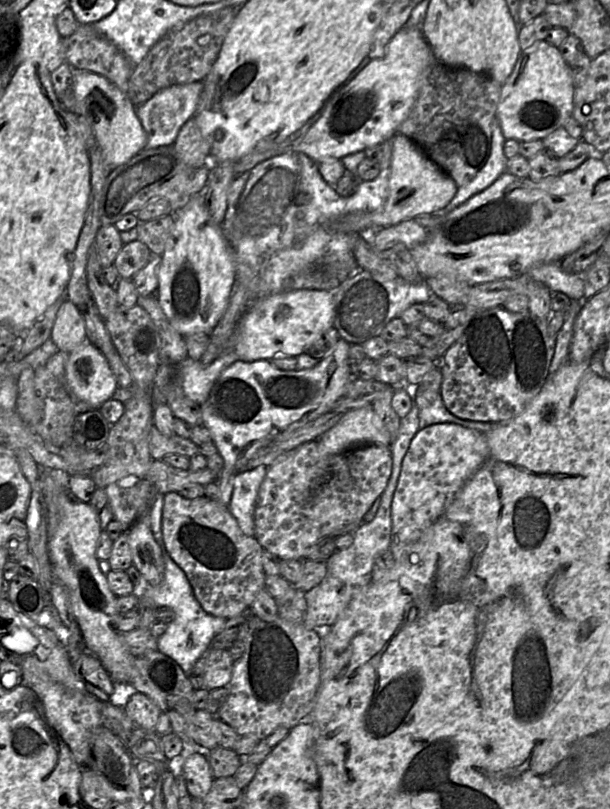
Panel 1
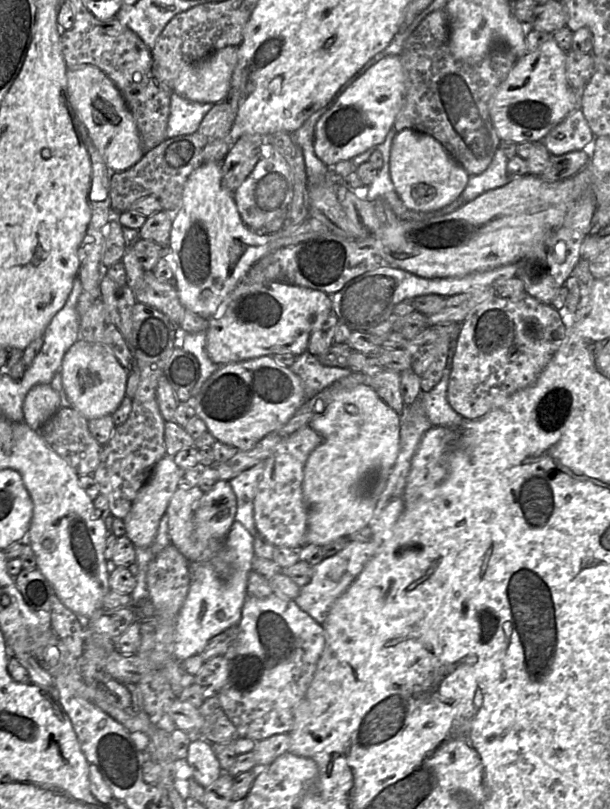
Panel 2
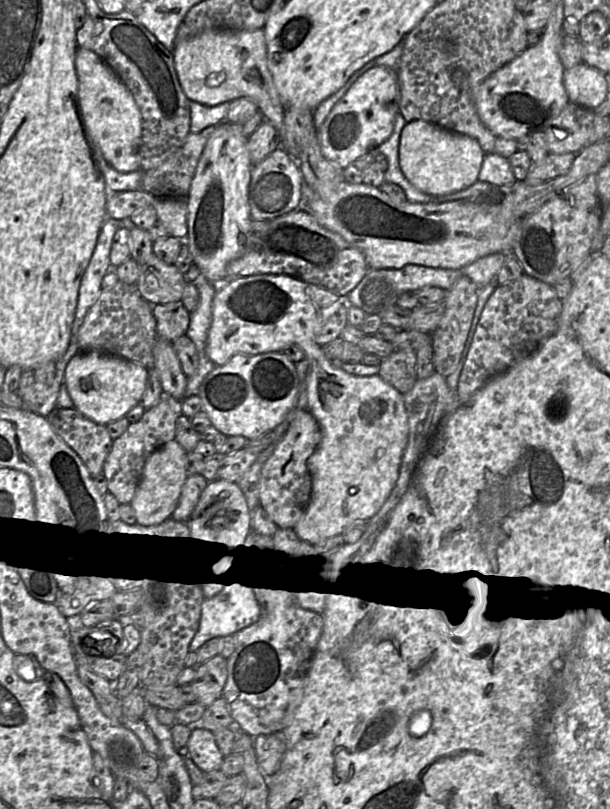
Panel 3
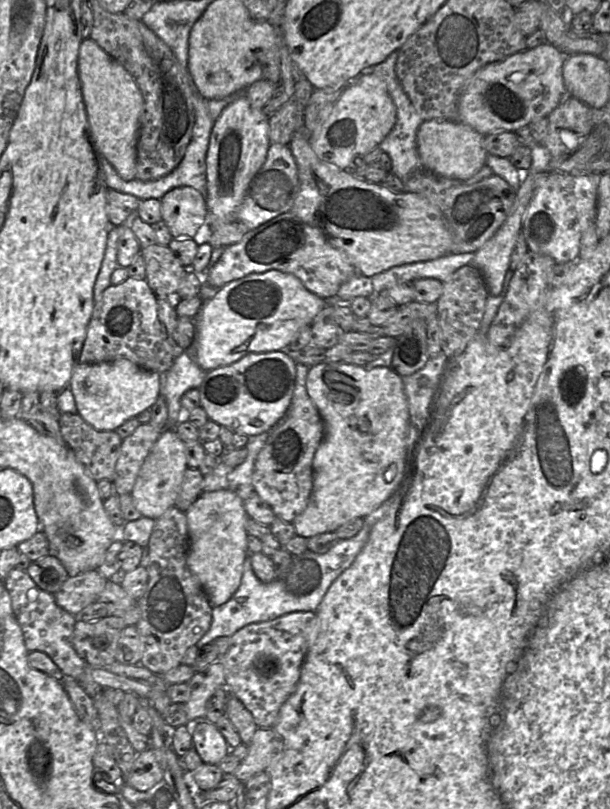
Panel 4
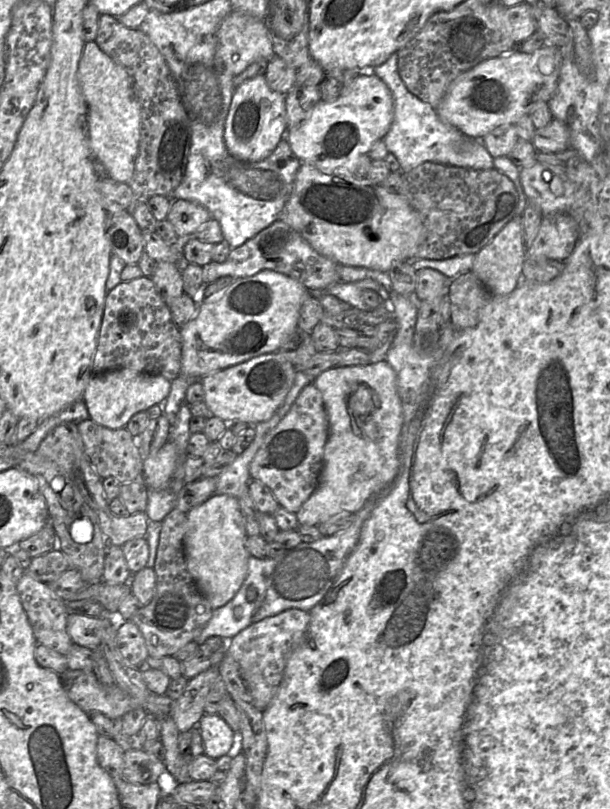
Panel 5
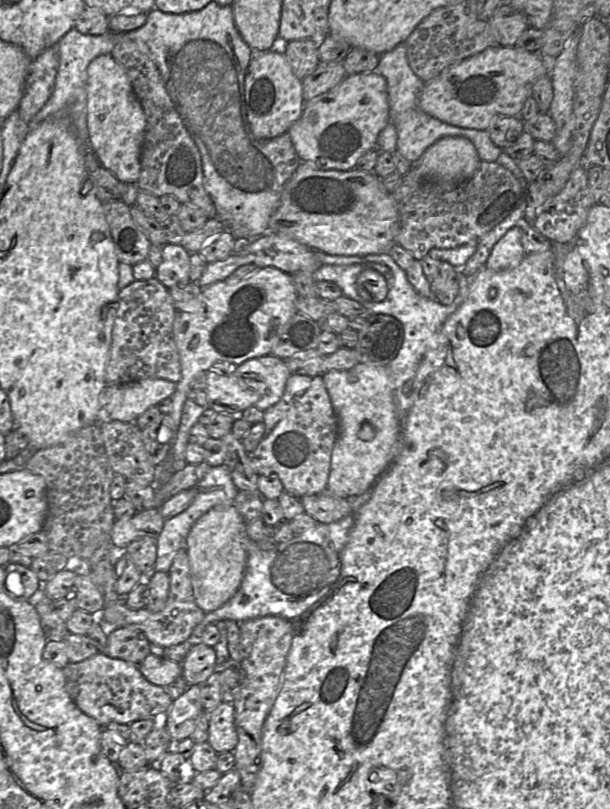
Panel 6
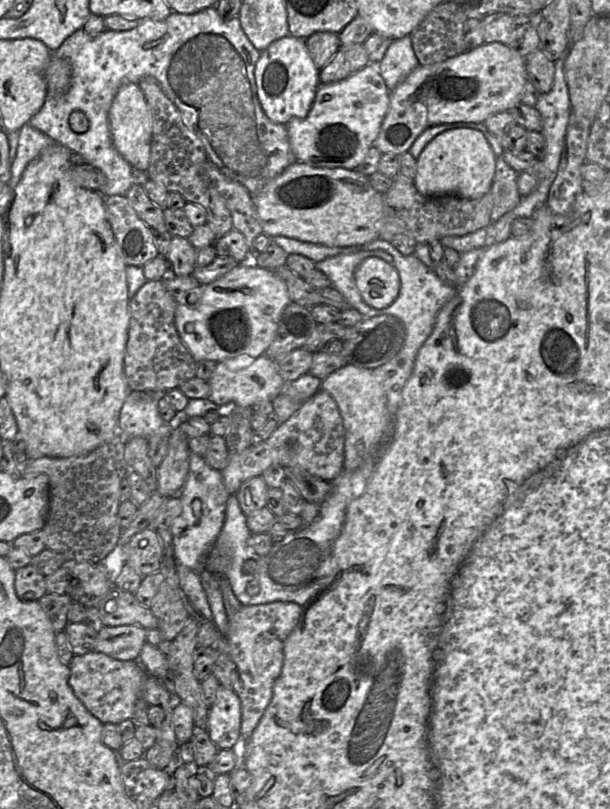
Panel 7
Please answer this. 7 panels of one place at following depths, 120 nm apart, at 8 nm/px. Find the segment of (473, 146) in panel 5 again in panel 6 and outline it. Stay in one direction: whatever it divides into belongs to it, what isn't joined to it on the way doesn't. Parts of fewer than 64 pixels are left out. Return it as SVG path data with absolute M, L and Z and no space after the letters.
M406 43L399 44L394 49L382 54L375 71L386 79L390 104L390 123L395 126L397 131L396 152L412 164L417 162L430 146L447 136L469 139L474 144L481 161L495 162L503 152L491 141L488 131L460 128L447 124L430 116L420 108L420 96L424 82L415 75L409 66Z

